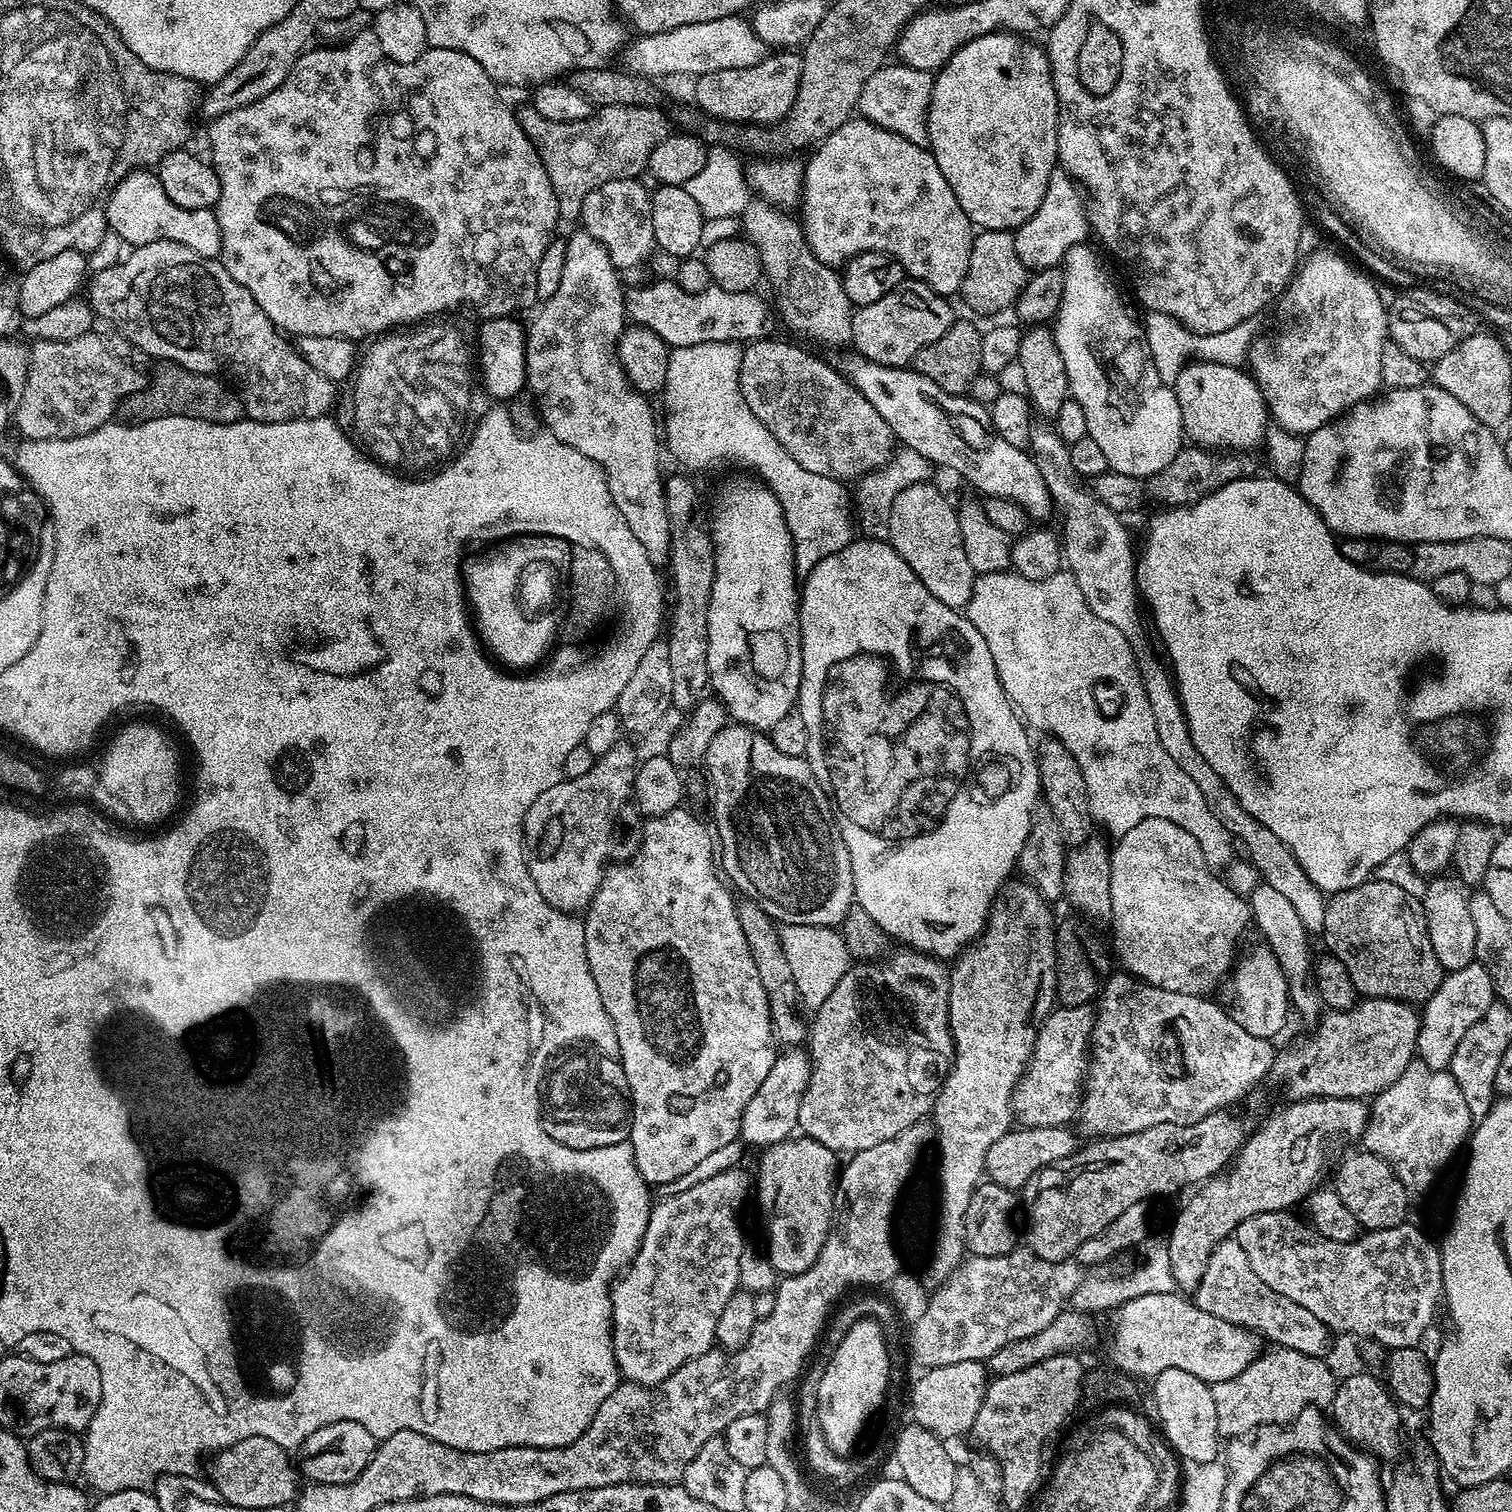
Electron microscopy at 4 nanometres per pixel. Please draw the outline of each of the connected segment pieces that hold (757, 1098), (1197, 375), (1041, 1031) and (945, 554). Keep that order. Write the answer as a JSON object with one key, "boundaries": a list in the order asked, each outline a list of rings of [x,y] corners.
{"boundaries":[[[[803,1047],[781,1051],[774,1066],[770,1066],[770,1074],[766,1074],[762,1086],[758,1086],[754,1098],[750,1098],[746,1106],[740,1123],[739,1139],[748,1144],[760,1144],[759,1146],[780,1144],[789,1139],[800,1123],[798,1110],[802,1106],[802,1098],[806,1094],[806,1086],[811,1077],[812,1061]]],[[[1188,362],[1181,368],[1174,391],[1180,403],[1180,421],[1193,445],[1234,452],[1248,452],[1263,445],[1270,423],[1268,405],[1255,379],[1240,370],[1231,364],[1207,362]]],[[[1053,1007],[1036,1030],[1036,1041],[1032,1047],[1032,1059],[1025,1068],[1016,1089],[1012,1091],[1012,1111],[1017,1125],[1026,1128],[1054,1128],[1067,1125],[1068,1119],[1078,1112],[1078,1097],[1082,1092],[1082,1077],[1086,1072],[1086,1061],[1090,1056],[1092,1039],[1092,1022],[1094,1016],[1087,1007],[1065,1008]]],[[[932,482],[911,484],[890,510],[886,525],[887,539],[892,548],[907,562],[910,570],[946,606],[957,610],[967,609],[976,585],[977,573],[972,571],[970,558],[966,558],[966,546],[962,546],[962,530],[956,517],[957,509],[944,501],[944,496]]]]}

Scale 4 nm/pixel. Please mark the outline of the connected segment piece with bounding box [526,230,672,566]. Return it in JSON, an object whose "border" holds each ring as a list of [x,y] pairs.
{"border":[[[577,230],[572,237],[567,237],[564,249],[566,250],[566,264],[562,266],[562,282],[558,286],[558,290],[554,290],[552,297],[543,301],[541,308],[544,309],[541,310],[540,317],[533,322],[532,328],[530,324],[530,329],[526,334],[526,366],[528,367],[526,384],[530,392],[532,388],[533,394],[536,395],[537,405],[535,404],[535,407],[538,409],[538,416],[542,421],[543,427],[551,432],[553,437],[559,440],[561,444],[565,444],[574,450],[578,450],[582,454],[586,454],[586,458],[590,458],[594,463],[599,464],[600,467],[603,468],[614,506],[618,506],[622,518],[626,518],[626,526],[630,526],[634,538],[638,538],[638,542],[642,542],[646,554],[652,559],[652,563],[660,566],[669,559],[669,553],[672,551],[672,531],[670,530],[670,518],[666,510],[664,480],[662,479],[662,475],[660,476],[660,456],[656,453],[658,420],[652,417],[652,408],[644,401],[647,399],[645,399],[641,393],[630,387],[629,381],[626,379],[626,373],[624,369],[620,367],[614,355],[616,342],[620,339],[620,334],[626,327],[626,313],[624,311],[625,289],[623,287],[620,288],[620,280],[616,277],[619,276],[618,269],[610,262],[606,250],[589,234],[589,232]]]}

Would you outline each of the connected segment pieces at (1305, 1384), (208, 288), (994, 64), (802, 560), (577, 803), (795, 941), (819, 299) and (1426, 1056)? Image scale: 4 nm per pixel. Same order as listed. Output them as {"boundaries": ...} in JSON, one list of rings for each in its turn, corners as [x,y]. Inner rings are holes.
{"boundaries":[[[[1279,1346],[1273,1347],[1271,1350],[1273,1352],[1265,1351],[1257,1356],[1254,1362],[1250,1362],[1250,1366],[1246,1366],[1246,1370],[1242,1370],[1242,1374],[1211,1385],[1214,1394],[1214,1414],[1218,1418],[1218,1433],[1221,1437],[1231,1438],[1265,1426],[1290,1424],[1298,1414],[1304,1412],[1305,1408],[1324,1410],[1331,1405],[1336,1393],[1338,1376],[1335,1376],[1324,1365],[1325,1361],[1321,1357],[1307,1356],[1298,1350]]],[[[155,240],[149,244],[141,244],[133,247],[129,252],[132,253],[121,264],[116,264],[113,268],[102,269],[93,278],[88,292],[92,295],[90,297],[90,303],[93,313],[97,317],[113,316],[119,331],[139,351],[141,348],[142,351],[149,352],[152,356],[157,356],[155,358],[157,361],[180,364],[183,368],[191,372],[201,372],[207,376],[223,378],[231,385],[236,395],[240,397],[241,402],[244,403],[244,416],[249,420],[256,420],[259,424],[285,424],[288,420],[319,420],[331,413],[328,411],[331,410],[332,403],[336,400],[337,385],[333,381],[327,380],[322,374],[318,374],[318,370],[314,370],[314,366],[310,366],[302,358],[299,350],[293,347],[293,345],[291,348],[284,341],[286,339],[285,333],[277,328],[274,321],[261,310],[256,299],[250,294],[250,290],[246,290],[246,286],[242,286],[238,282],[234,282],[234,278],[230,278],[230,274],[224,269],[224,265],[219,259],[198,254],[194,250],[190,250],[173,240]]],[[[997,30],[990,32],[986,36],[979,36],[963,44],[952,53],[952,57],[946,61],[943,68],[935,73],[932,86],[932,104],[928,108],[928,144],[930,151],[938,162],[946,182],[954,190],[962,210],[968,215],[968,219],[980,230],[991,230],[993,232],[1003,232],[1005,230],[1015,230],[1020,225],[1025,224],[1038,210],[1038,206],[1044,200],[1044,195],[1048,189],[1048,180],[1051,178],[1054,165],[1057,163],[1056,154],[1056,121],[1058,113],[1056,110],[1056,91],[1052,85],[1052,71],[1048,65],[1048,53],[1043,47],[1027,48],[1024,44],[1019,44],[1017,37],[1012,34],[1005,34]]],[[[731,340],[694,344],[685,348],[672,348],[668,361],[672,363],[672,376],[700,376],[700,404],[704,404],[704,444],[712,448],[712,456],[721,460],[737,460],[744,468],[753,468],[759,479],[778,498],[788,523],[794,545],[797,565],[811,566],[825,556],[834,554],[851,544],[854,539],[852,524],[848,521],[848,492],[843,483],[822,474],[810,474],[754,418],[750,406],[740,393],[740,357],[742,348]]],[[[617,742],[609,752],[596,757],[594,766],[590,766],[590,774],[582,774],[582,778],[573,780],[562,778],[557,784],[550,786],[550,790],[538,794],[538,798],[530,806],[524,819],[524,843],[530,853],[530,878],[534,878],[534,886],[538,886],[548,904],[560,911],[569,914],[583,913],[594,898],[610,860],[616,817],[620,815],[624,805],[629,803],[636,786],[637,763],[638,755],[636,756],[635,750],[624,742]]],[[[785,924],[779,927],[779,941],[786,953],[786,962],[794,974],[801,1001],[810,1008],[819,1007],[830,996],[842,974],[849,968],[851,956],[845,946],[843,935],[825,925]]],[[[749,199],[742,213],[744,220],[744,232],[748,243],[756,247],[756,252],[760,256],[760,267],[766,280],[772,283],[772,288],[776,291],[776,304],[780,307],[780,312],[784,315],[784,320],[792,328],[797,328],[800,332],[809,332],[812,336],[840,336],[851,333],[852,317],[854,306],[848,301],[848,295],[844,292],[844,285],[841,277],[836,276],[831,267],[823,262],[810,250],[810,246],[804,237],[804,231],[799,223],[796,224],[788,217],[783,216],[772,204],[767,204],[764,200]]],[[[1473,962],[1464,968],[1448,972],[1441,980],[1438,990],[1434,990],[1434,994],[1422,1008],[1420,1033],[1416,1039],[1419,1063],[1425,1064],[1435,1072],[1445,1071],[1462,1036],[1470,1026],[1479,1022],[1492,1003],[1494,1003],[1492,979],[1483,964]]]]}

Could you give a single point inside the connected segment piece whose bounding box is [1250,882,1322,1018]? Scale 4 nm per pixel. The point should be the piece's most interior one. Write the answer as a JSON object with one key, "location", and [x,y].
{"location":[1284,934]}

